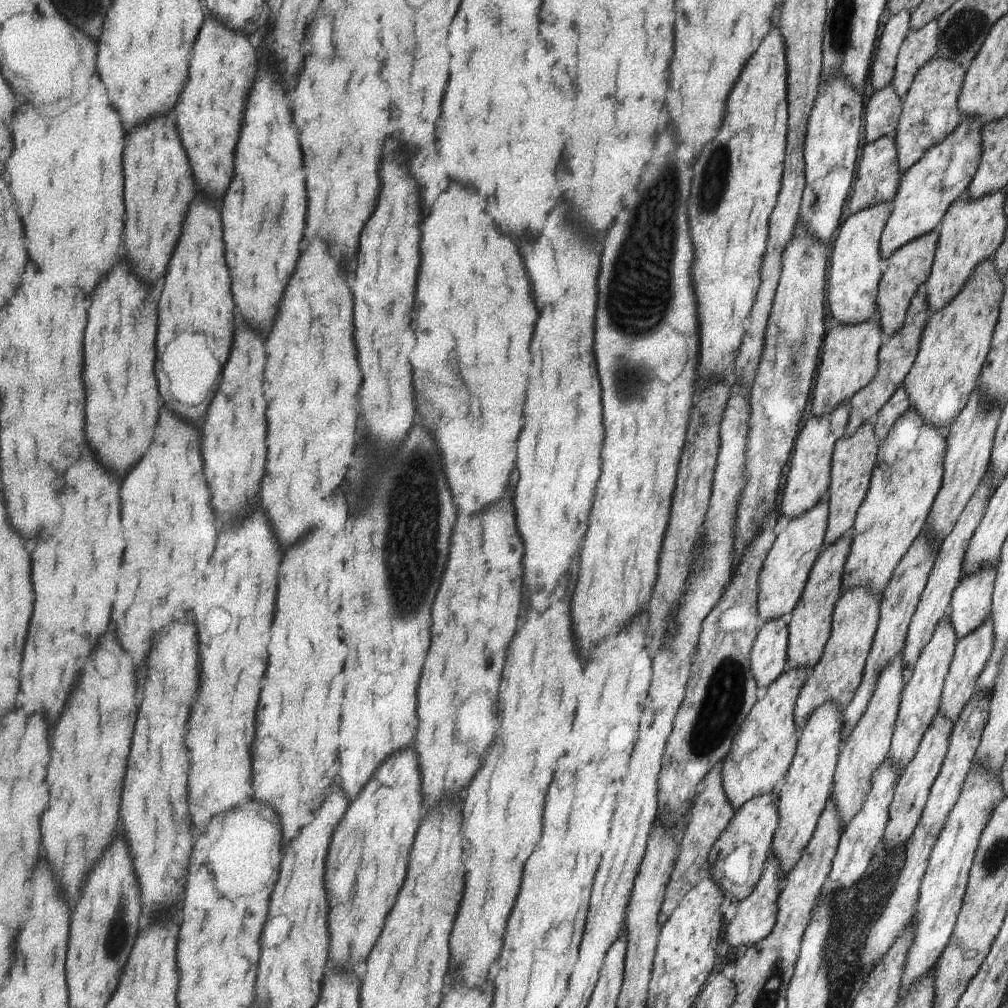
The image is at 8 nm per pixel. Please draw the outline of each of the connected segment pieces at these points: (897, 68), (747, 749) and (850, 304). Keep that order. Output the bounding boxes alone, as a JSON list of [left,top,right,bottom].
[[891,20,937,99],[721,670,808,808],[827,204,891,325]]

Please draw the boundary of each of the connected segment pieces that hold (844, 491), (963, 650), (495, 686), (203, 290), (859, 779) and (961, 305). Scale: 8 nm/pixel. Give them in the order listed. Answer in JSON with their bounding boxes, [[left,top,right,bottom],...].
[[819,421,879,554],[938,612,993,724],[415,486,525,806],[159,198,235,422],[830,651,903,828],[902,258,1003,431]]

